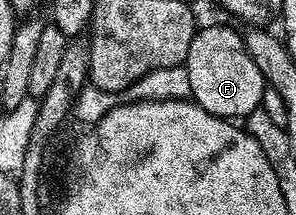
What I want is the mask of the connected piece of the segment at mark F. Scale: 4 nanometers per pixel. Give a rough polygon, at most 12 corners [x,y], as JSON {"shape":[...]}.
{"shape":[[204,27],[190,41],[188,91],[206,113],[243,120],[265,82],[243,34]]}

